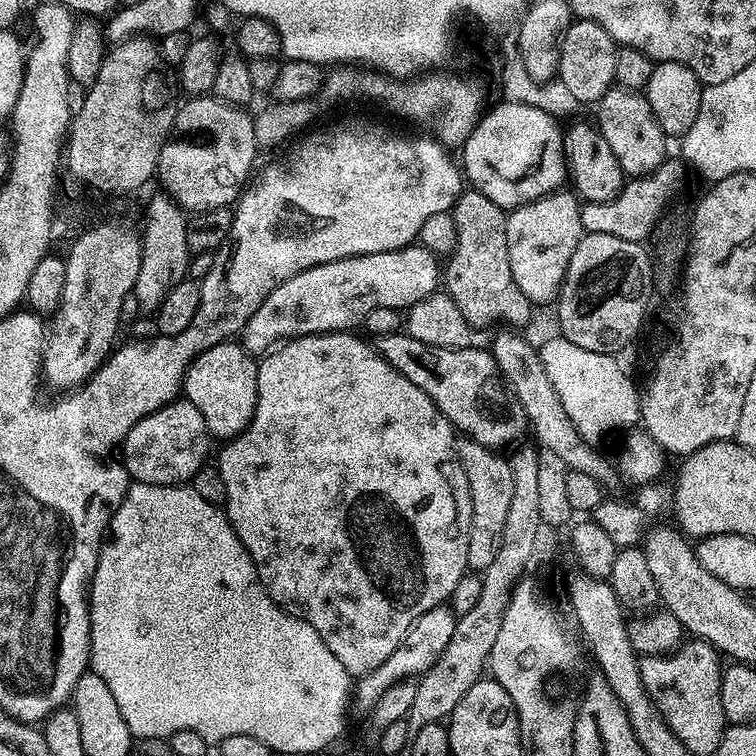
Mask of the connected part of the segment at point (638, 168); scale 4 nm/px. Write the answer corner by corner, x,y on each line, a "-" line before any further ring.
614,86
600,99
595,112
595,123
602,138
606,138
610,150
614,150
614,158
618,158
618,166
622,166
625,177
648,176
658,170
658,166
662,166
662,162
669,155
670,140
664,135
662,126
658,126
654,110
650,110
647,95
631,88

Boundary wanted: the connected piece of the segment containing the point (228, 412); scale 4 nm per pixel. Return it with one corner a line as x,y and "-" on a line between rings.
225,342
218,346
210,346
194,362
189,364
188,373
184,375
183,395
194,406
198,406
198,414
202,414
202,422
206,422
209,437
220,439
220,442
227,442
234,436
248,429
249,422
256,409
256,387
258,386
258,360
253,353
245,350
243,343

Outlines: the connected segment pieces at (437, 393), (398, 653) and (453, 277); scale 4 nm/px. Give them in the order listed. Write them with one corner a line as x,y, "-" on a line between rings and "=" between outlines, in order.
404,330
375,337
374,347
387,364
410,378
410,382
414,382
418,390
431,398
436,409
461,437
493,450
504,450
507,444
515,445
521,439
519,436
529,431
522,402
516,400
516,395
504,383
491,351
484,349
483,352
479,346
430,346
426,342
418,342
418,338
409,336
=
448,606
426,610
426,614
418,617
414,626
410,626
410,630
404,635
394,654
390,654
390,658
386,658
382,666
370,670
355,681
354,704
364,710
371,710
378,702
378,698
382,698
386,690
390,690
390,686
407,681
409,678
423,676
426,670
430,670
430,666
434,666
434,662
438,662
442,650
446,650
446,642
450,642
450,637
454,635
457,619
456,613
=
465,190
456,199
451,214
454,226
458,226
458,246
442,268
442,284
448,297
462,310
462,318
466,318
474,330
488,328
491,324
509,324
509,329
520,330
531,318
534,306
526,294
518,290
518,282
514,282
514,274
510,274
505,209
490,202
486,194

